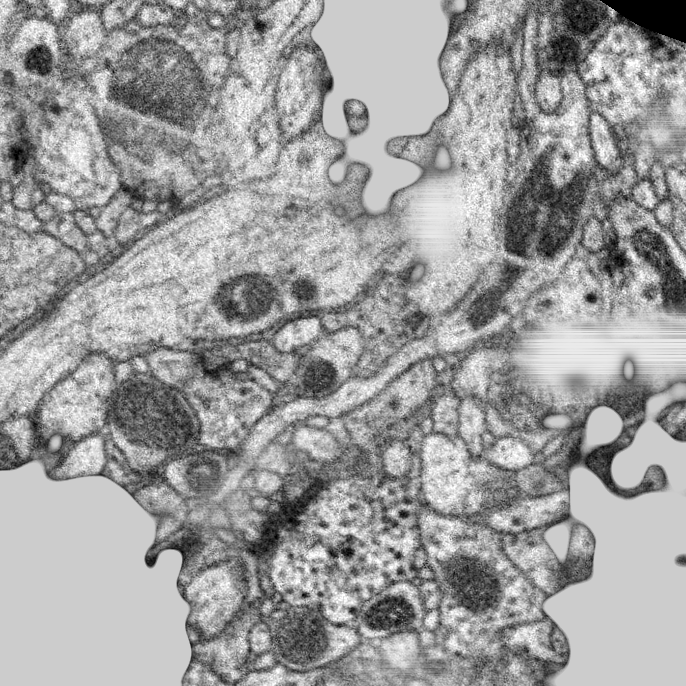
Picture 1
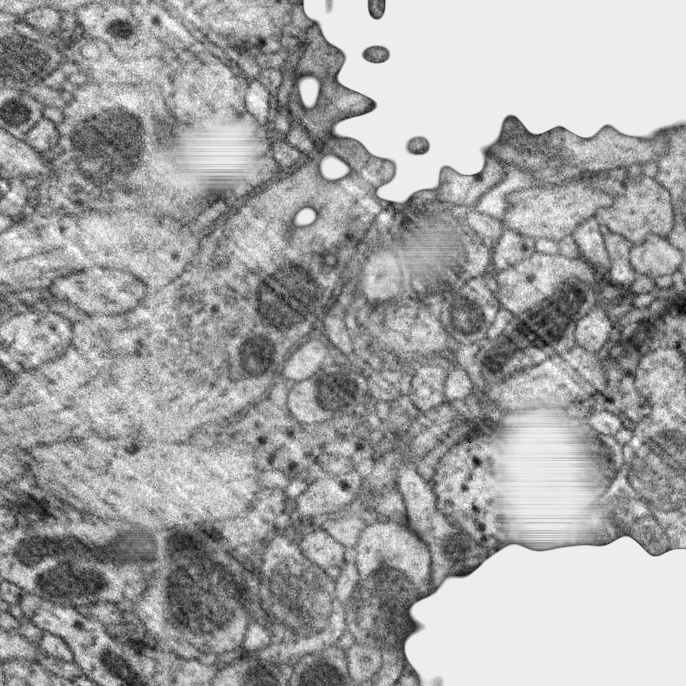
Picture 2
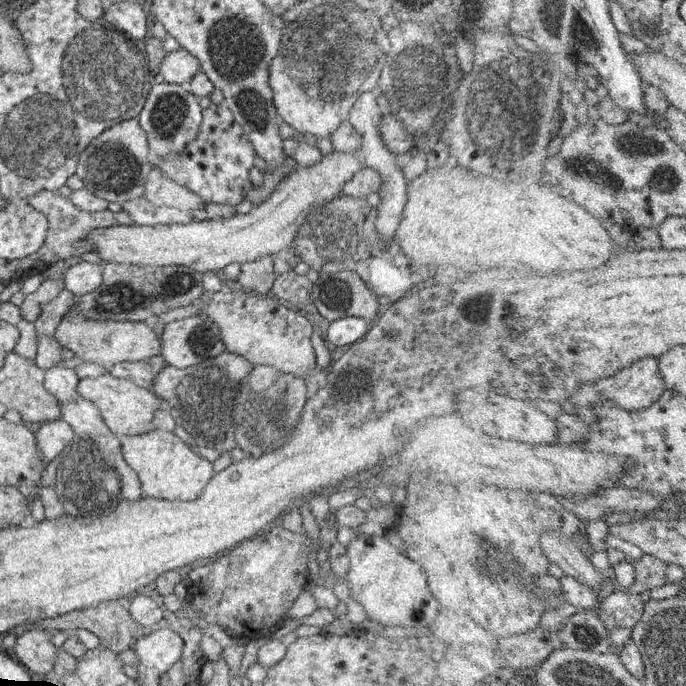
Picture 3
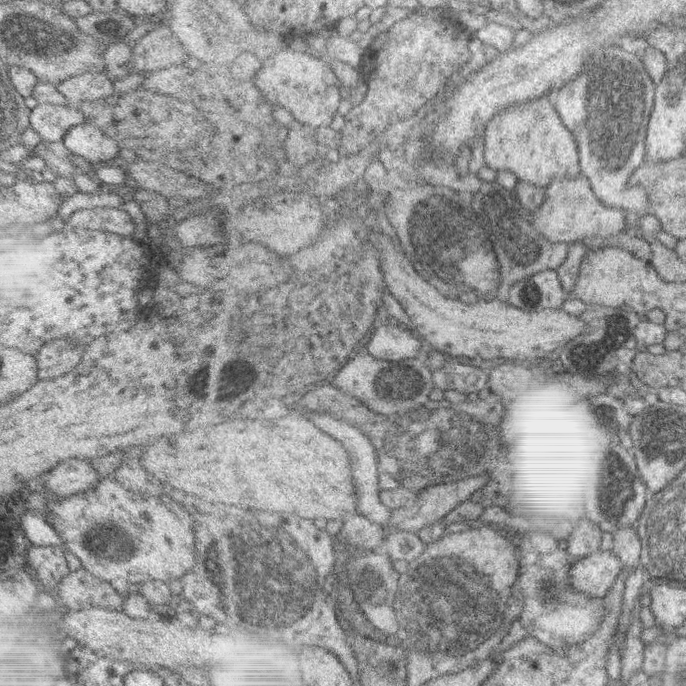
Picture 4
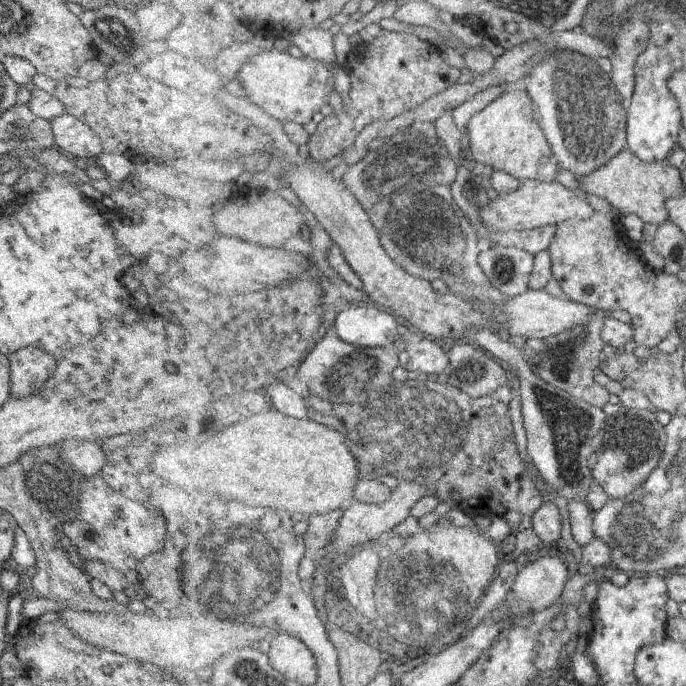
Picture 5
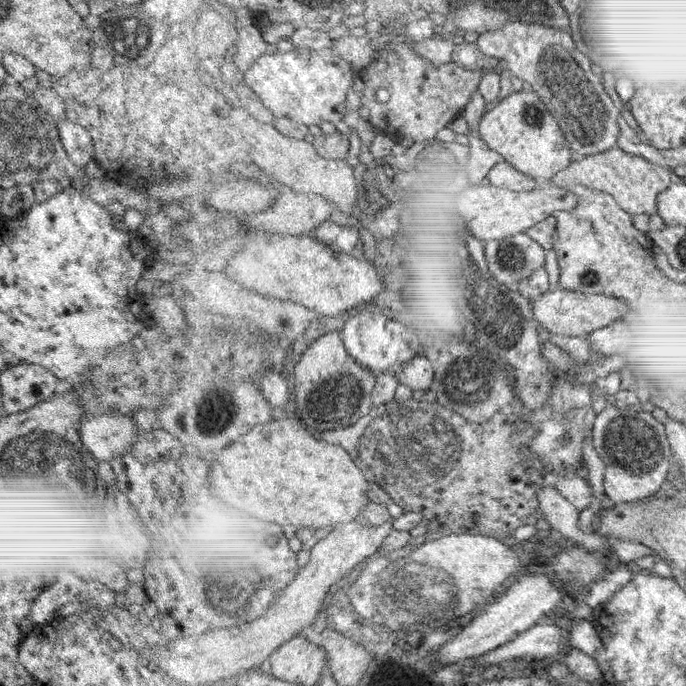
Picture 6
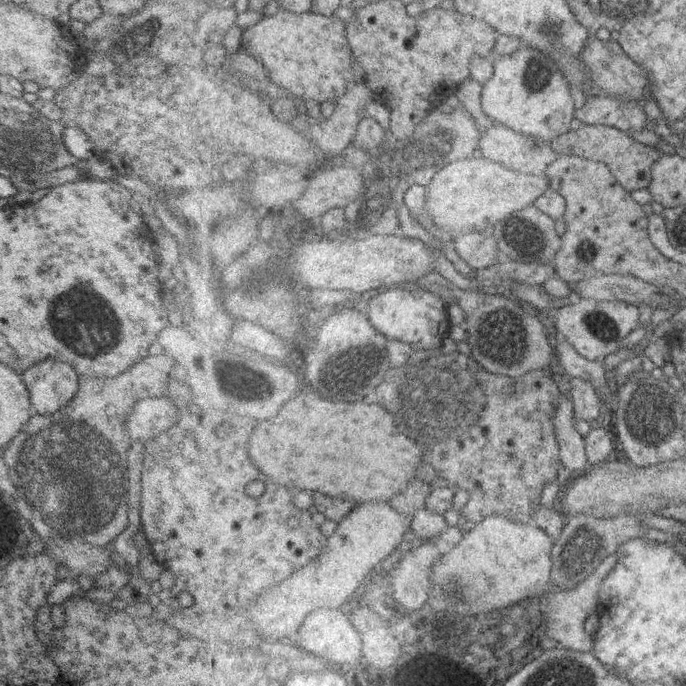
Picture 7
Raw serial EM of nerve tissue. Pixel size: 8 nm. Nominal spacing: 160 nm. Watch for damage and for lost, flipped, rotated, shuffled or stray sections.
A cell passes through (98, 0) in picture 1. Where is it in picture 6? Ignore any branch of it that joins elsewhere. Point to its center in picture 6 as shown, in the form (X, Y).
(28, 16)

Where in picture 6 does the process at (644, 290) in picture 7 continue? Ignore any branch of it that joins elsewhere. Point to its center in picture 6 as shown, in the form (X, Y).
(564, 312)

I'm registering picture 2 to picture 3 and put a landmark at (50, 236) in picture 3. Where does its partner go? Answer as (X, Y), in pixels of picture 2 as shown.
(629, 375)

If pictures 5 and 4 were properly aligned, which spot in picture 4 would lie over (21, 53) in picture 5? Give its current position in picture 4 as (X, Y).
(27, 71)

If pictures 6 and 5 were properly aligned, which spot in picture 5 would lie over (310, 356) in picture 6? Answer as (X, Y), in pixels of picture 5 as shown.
(311, 351)

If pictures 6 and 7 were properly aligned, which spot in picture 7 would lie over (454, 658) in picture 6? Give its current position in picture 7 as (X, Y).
(487, 655)

